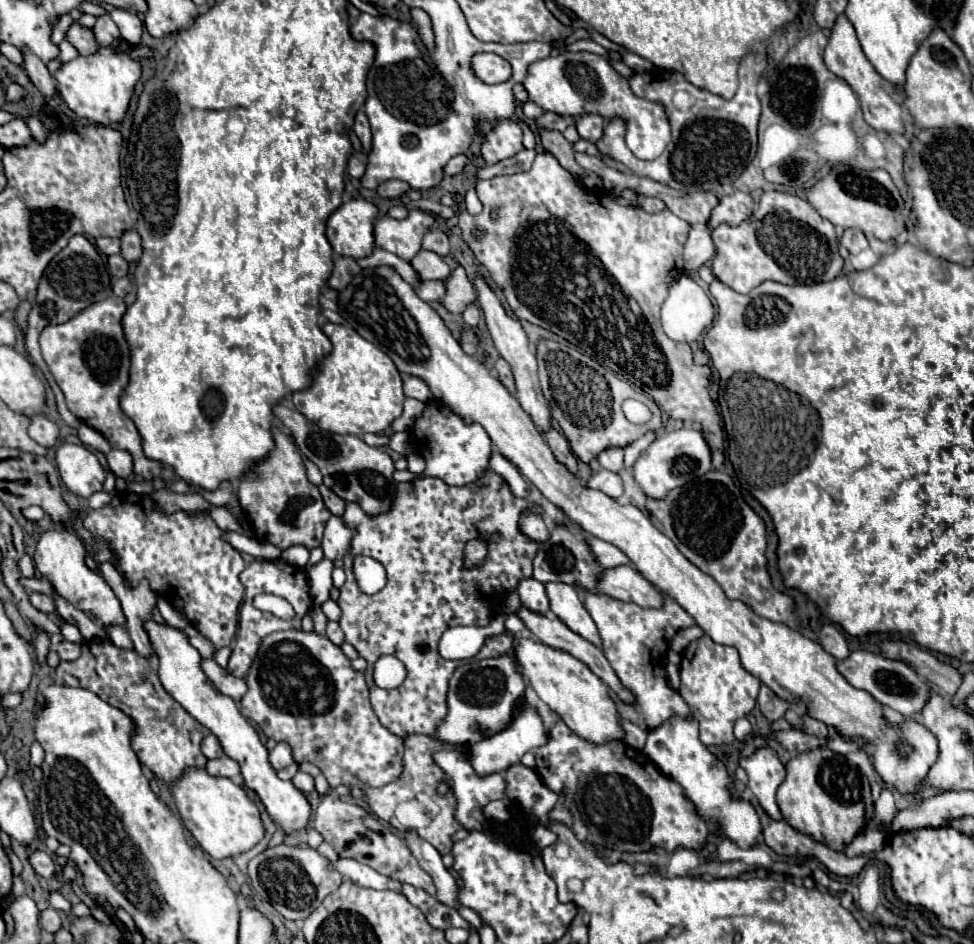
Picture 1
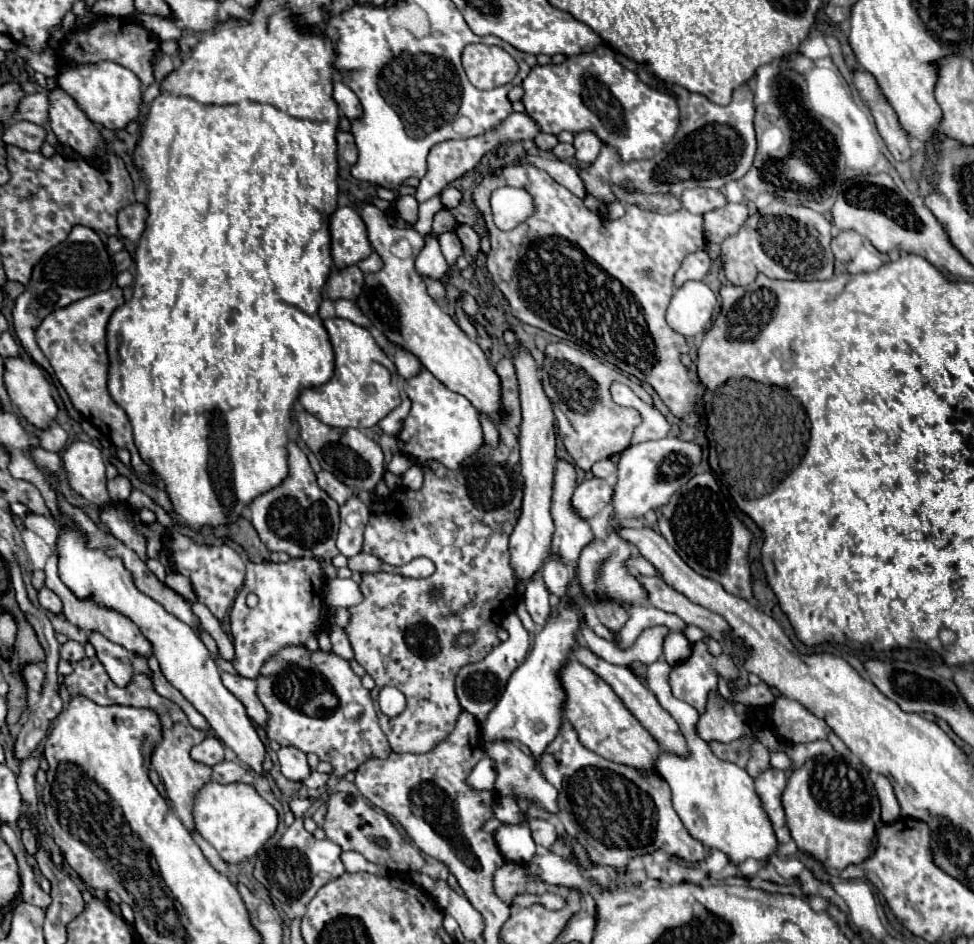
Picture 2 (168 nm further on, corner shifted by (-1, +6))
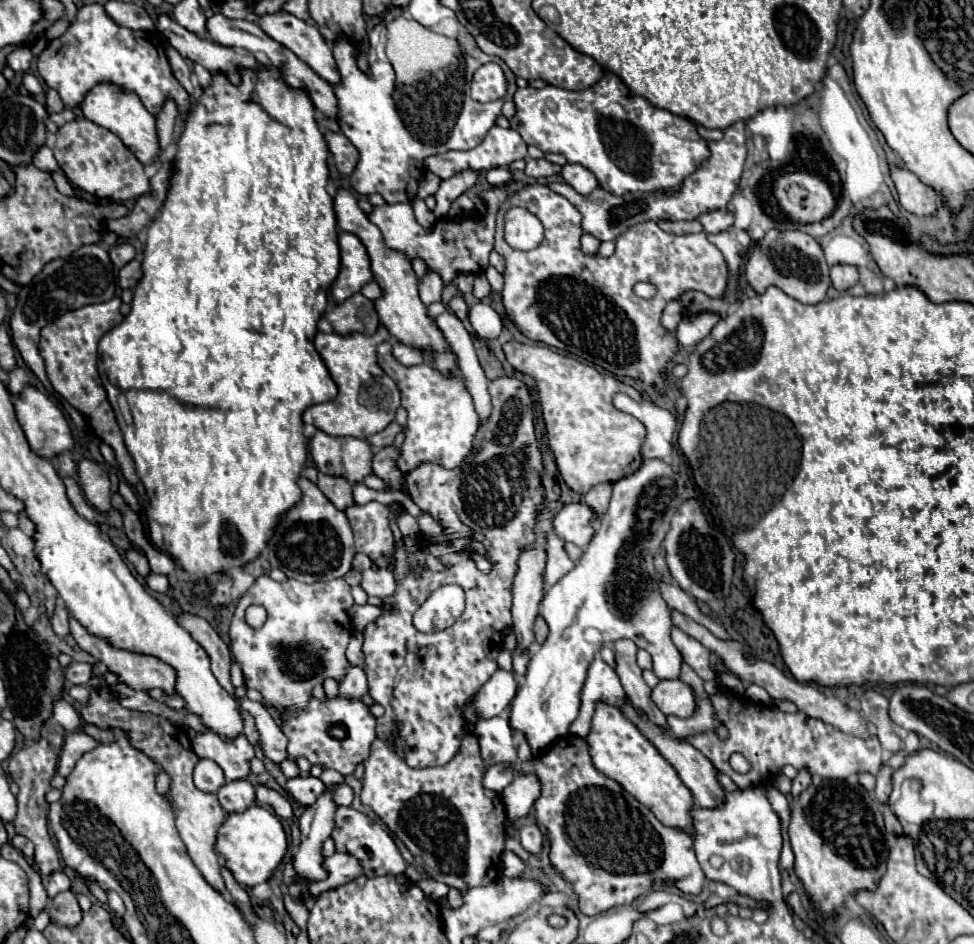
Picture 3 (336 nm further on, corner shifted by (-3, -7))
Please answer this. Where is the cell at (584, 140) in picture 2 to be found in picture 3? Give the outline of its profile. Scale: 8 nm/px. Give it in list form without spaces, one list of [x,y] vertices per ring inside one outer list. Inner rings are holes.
[[[565,164],[561,168],[561,176],[579,194],[589,194],[589,192],[593,192],[599,186],[597,180],[595,180],[595,176],[587,168],[583,168],[579,164]]]

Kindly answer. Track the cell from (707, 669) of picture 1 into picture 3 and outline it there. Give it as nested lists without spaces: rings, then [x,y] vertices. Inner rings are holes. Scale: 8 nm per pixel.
[[[661,680],[651,690],[651,700],[663,714],[689,718],[695,712],[695,698],[687,684],[681,680]]]

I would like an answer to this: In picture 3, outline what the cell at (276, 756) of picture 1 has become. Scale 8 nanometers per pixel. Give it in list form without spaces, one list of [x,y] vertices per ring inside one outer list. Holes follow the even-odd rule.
[[[307,776],[307,778],[293,778],[287,782],[287,790],[289,794],[301,804],[301,806],[313,806],[315,800],[321,796],[321,792],[325,790],[325,784],[315,778],[315,776]]]

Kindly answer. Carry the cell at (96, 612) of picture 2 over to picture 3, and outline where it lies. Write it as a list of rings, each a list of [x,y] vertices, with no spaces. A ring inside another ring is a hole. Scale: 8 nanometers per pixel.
[[[71,618],[71,636],[75,638],[75,642],[79,644],[81,650],[89,652],[93,658],[97,658],[99,662],[103,662],[103,664],[109,668],[109,672],[113,672],[113,674],[119,678],[119,682],[131,686],[133,690],[145,690],[145,692],[147,692],[147,690],[151,690],[151,688],[159,688],[159,690],[163,690],[165,694],[175,694],[177,672],[175,672],[169,664],[165,664],[165,662],[161,662],[161,660],[157,660],[157,658],[153,658],[153,656],[133,654],[133,652],[127,652],[127,650],[113,648],[113,646],[107,644],[105,640],[91,636],[75,618]]]

